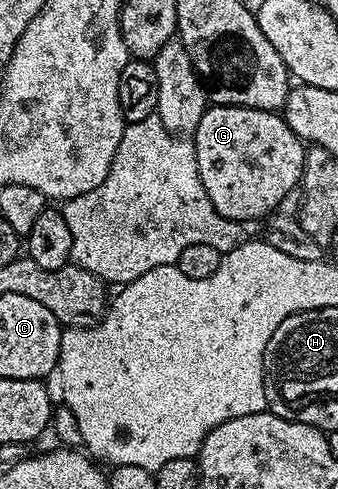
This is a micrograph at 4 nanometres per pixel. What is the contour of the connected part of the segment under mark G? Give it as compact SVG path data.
M210 104L199 127L191 135L193 154L199 167L199 179L219 215L233 221L250 223L256 217L268 218L287 194L298 188L303 171L306 146L296 137L284 116L267 109L248 109L238 105Z

